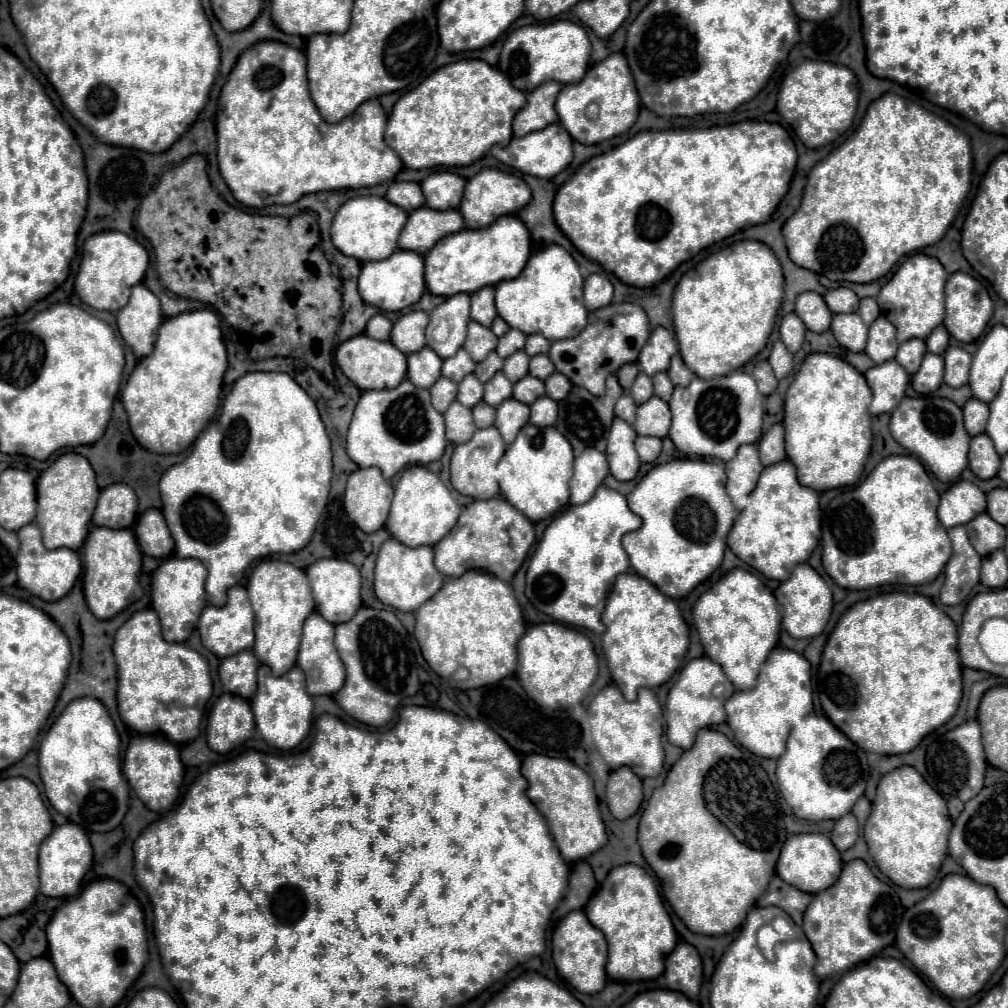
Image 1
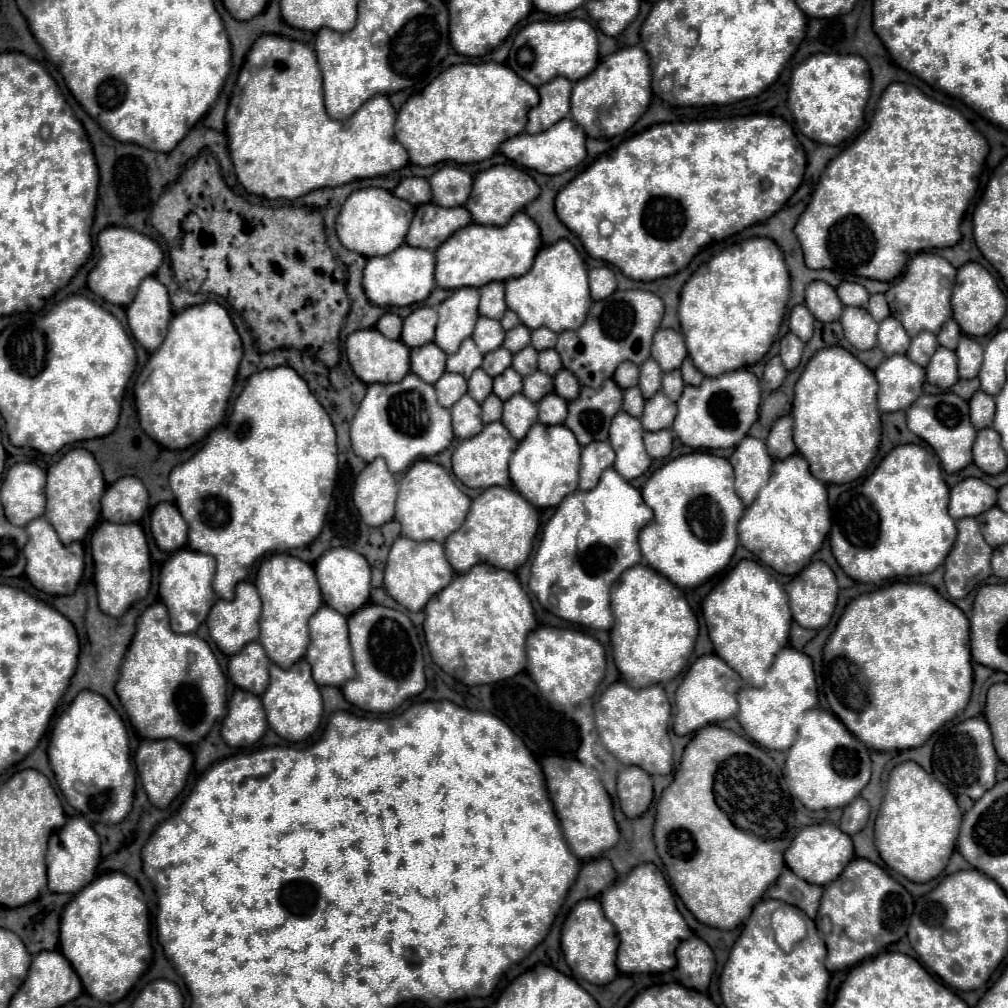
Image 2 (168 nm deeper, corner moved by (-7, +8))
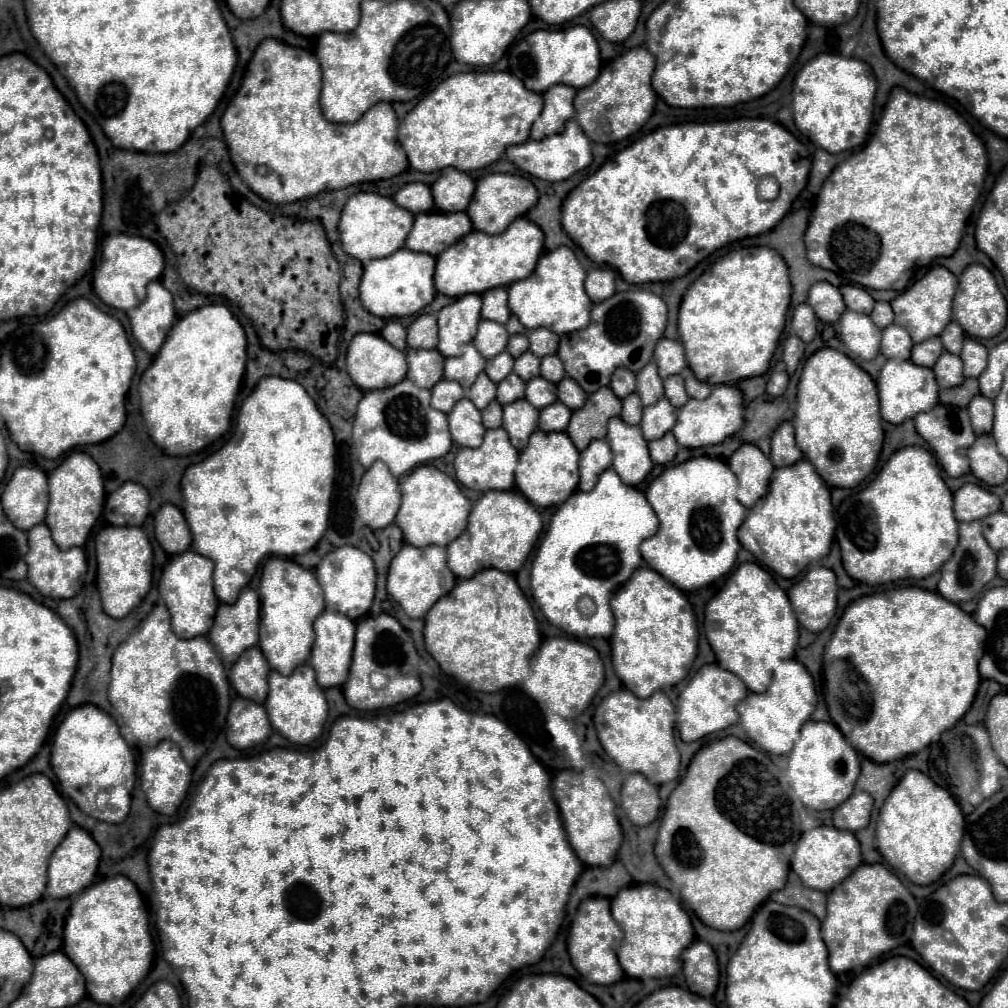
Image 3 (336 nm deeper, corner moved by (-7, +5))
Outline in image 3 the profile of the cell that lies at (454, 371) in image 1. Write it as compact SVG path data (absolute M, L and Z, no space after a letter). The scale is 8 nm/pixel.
M468 344L468 346L464 346L462 356L446 358L444 378L460 382L460 386L464 390L468 390L472 386L472 382L476 382L476 376L484 370L484 364L486 364L486 360L482 358L482 354L472 344Z

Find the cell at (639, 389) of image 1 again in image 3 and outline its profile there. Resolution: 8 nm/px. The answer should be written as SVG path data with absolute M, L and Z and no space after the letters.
M648 362L648 366L644 366L636 374L636 394L640 394L640 400L644 406L656 404L664 396L662 378L658 376L654 362Z

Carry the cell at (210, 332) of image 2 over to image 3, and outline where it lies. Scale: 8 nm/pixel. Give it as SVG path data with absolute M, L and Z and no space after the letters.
M210 304L182 316L138 386L152 442L170 456L188 456L224 435L231 427L245 366L246 334L226 306Z

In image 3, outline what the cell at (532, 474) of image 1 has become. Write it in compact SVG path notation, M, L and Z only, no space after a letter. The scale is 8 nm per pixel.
M536 430L528 446L520 452L516 468L516 488L536 506L548 508L562 504L578 488L578 456L580 452L572 446L572 440L560 434L544 434Z

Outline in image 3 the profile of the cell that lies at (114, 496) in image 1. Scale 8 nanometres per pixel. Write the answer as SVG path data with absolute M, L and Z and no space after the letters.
M124 482L118 490L108 494L104 516L114 526L142 526L148 516L150 496L144 486Z

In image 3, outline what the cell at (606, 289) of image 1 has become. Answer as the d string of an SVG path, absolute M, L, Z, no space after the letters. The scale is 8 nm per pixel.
M596 268L586 278L586 292L590 300L602 302L604 298L610 298L614 294L614 270L610 268Z

